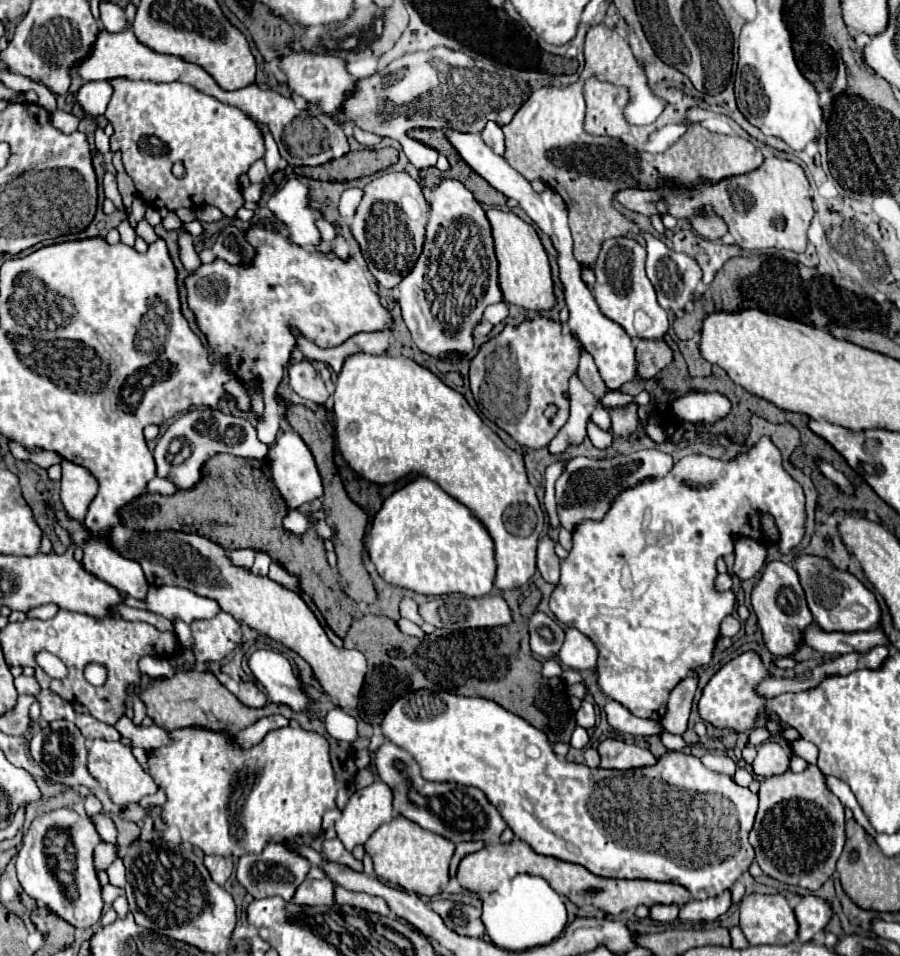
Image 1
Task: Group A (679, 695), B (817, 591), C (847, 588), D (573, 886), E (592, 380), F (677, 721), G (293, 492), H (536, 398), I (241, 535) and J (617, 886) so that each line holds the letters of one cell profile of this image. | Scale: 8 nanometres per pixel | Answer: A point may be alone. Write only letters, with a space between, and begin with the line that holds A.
A F
B C
D J
E
G
H
I

